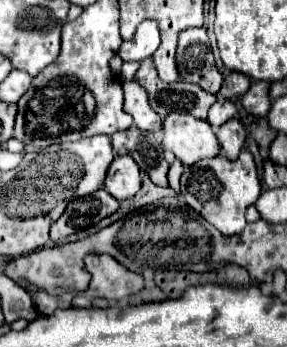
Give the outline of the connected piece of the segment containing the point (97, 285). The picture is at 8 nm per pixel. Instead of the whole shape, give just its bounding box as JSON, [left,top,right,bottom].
[84,255,144,301]

